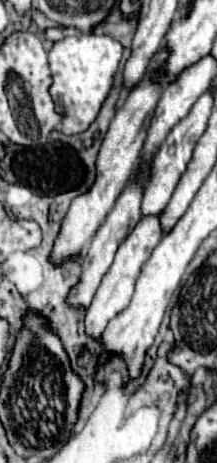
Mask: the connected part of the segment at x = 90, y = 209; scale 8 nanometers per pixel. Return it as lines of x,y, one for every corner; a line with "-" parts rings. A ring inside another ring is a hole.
146,77
138,87
134,87
126,95
120,111
112,119
110,129
108,129
108,133
102,141
102,147
100,147
100,153
98,153
98,159
96,159
96,179
86,193
78,195
72,201
72,205
70,205
70,209
68,209
64,221
62,221
60,233
54,239
54,249
52,249
50,261
56,267
60,267
64,261
72,259
70,251
74,251
74,257
78,257
84,251
84,247
92,241
92,237
100,229
108,211
112,211
116,199
120,197
120,191
124,191
124,187
128,185
128,181
132,177
132,171
136,169
136,163
140,159
142,145
144,145
144,135
146,135
146,129
148,129
150,119
154,115
156,103
160,99
160,91
162,91
160,85
152,83

